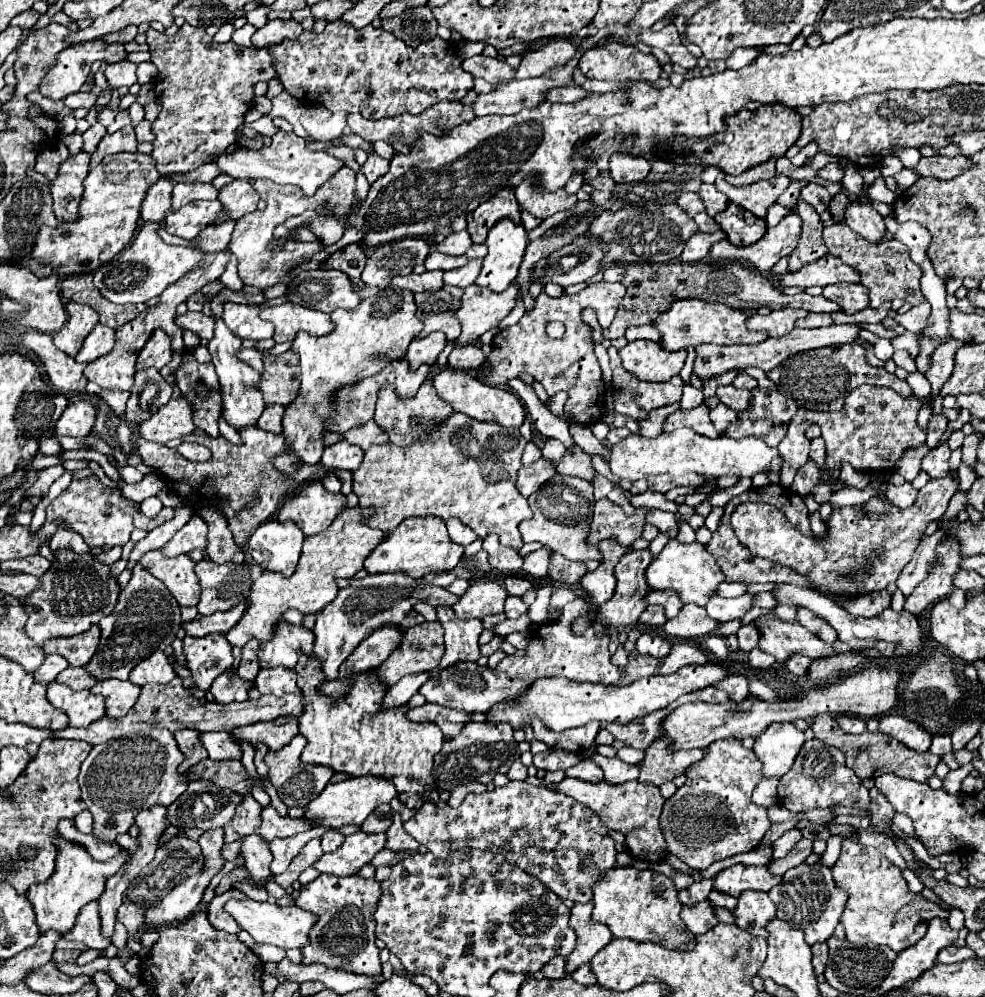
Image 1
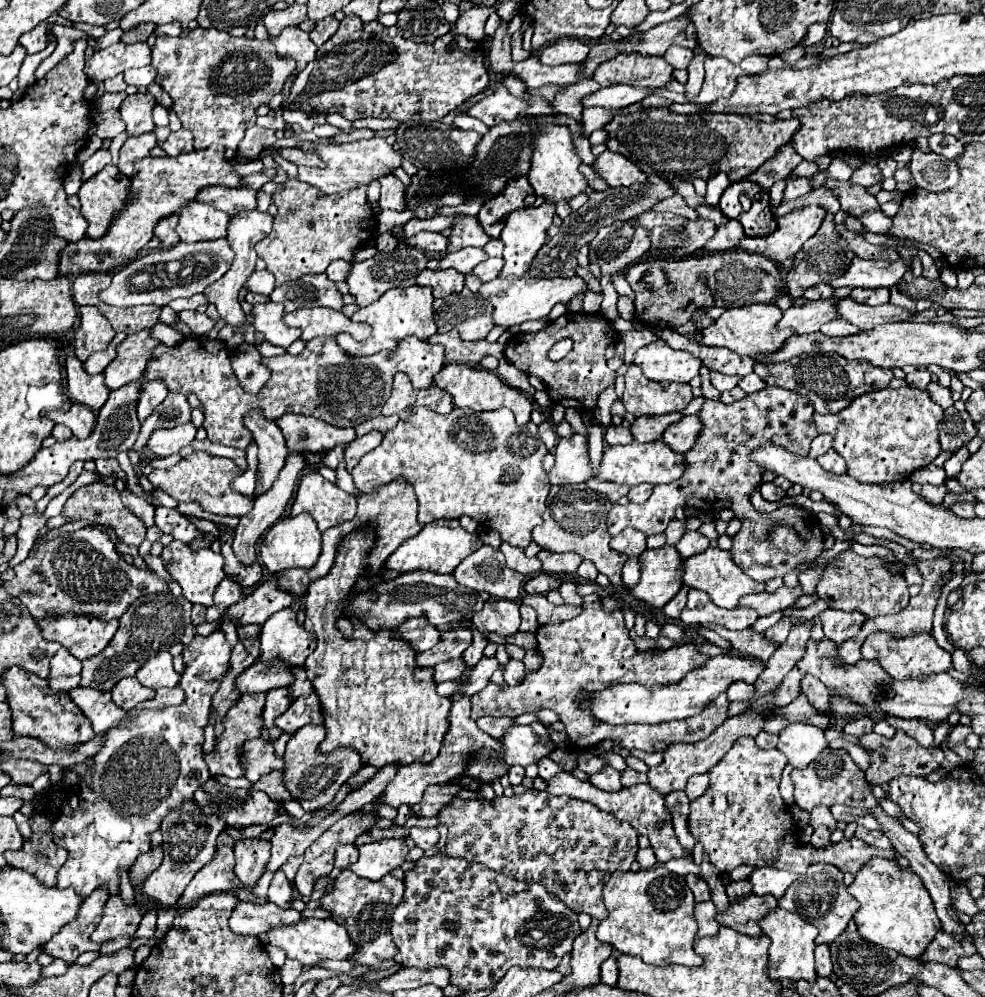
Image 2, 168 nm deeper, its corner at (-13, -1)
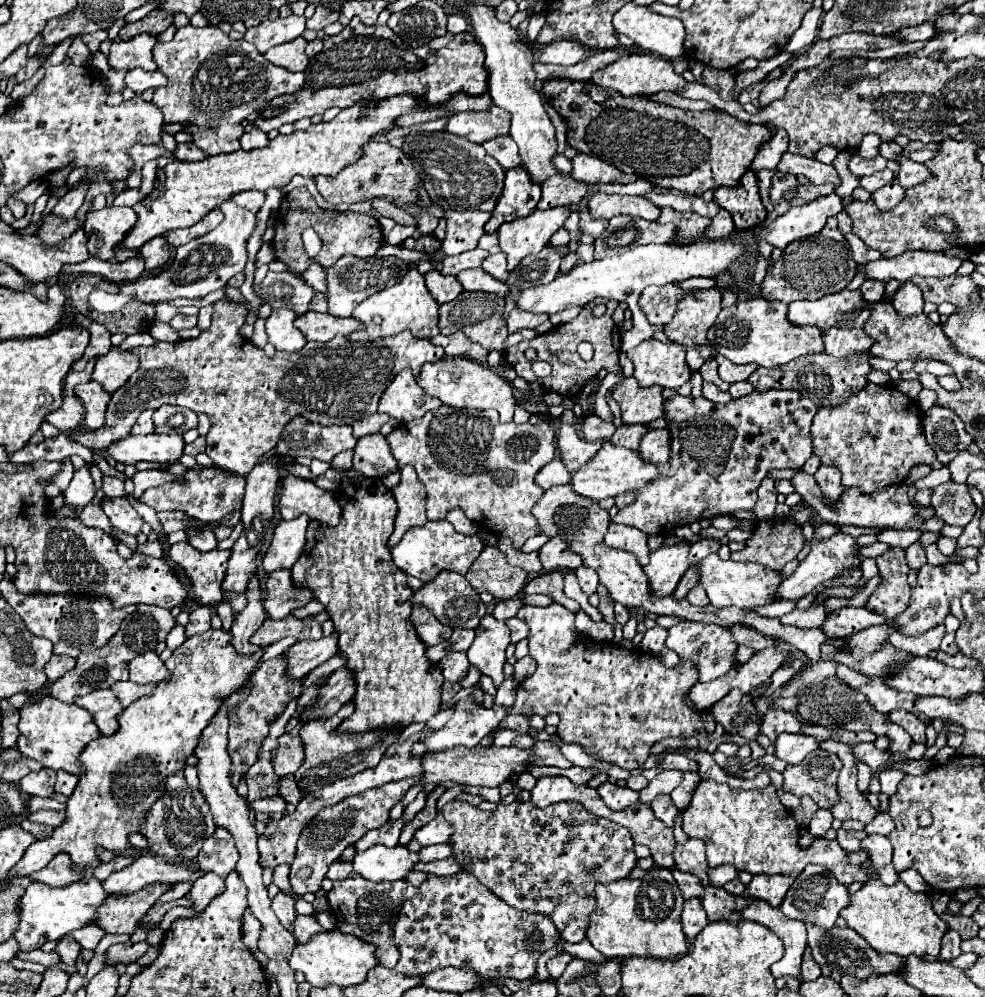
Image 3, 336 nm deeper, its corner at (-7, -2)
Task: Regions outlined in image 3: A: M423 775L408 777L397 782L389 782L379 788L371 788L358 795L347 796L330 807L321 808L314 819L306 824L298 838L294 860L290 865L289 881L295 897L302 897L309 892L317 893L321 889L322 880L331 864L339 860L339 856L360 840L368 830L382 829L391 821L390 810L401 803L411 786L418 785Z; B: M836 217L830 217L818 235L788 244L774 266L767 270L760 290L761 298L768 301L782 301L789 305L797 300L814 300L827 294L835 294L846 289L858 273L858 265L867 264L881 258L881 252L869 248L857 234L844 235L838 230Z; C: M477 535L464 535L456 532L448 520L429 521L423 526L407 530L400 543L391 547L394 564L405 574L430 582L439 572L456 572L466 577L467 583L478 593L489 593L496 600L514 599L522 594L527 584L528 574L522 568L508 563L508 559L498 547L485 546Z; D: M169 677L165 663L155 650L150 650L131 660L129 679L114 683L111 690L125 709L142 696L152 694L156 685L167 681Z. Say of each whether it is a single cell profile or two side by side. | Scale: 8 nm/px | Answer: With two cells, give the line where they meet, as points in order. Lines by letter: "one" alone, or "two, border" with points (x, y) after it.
A: one
B: two, border (845, 235), (845, 240), (849, 244), (853, 260), (857, 265)
C: two, border (485, 546), (470, 565), (465, 575)
D: two, border (129, 679), (137, 683), (152, 682), (155, 685)

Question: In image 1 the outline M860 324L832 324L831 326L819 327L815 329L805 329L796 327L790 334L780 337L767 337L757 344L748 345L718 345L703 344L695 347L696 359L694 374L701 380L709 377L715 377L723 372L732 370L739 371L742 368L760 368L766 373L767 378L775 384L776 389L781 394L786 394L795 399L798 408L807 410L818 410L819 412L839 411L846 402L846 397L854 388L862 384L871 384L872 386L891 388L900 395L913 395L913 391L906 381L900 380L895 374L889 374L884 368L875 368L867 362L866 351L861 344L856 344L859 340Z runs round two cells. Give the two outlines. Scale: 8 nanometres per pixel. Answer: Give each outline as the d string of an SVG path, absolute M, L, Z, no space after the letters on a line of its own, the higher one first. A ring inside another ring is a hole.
M832 324L831 326L819 327L815 329L805 329L796 327L790 334L780 337L767 337L757 344L748 345L718 345L703 344L695 347L696 359L694 374L701 380L709 377L715 377L723 372L732 370L739 371L742 368L760 368L763 372L769 372L786 361L786 358L794 356L794 354L802 353L807 350L825 348L828 346L838 345L854 345L859 340L860 324Z
M861 344L828 346L794 354L779 366L766 372L767 378L775 384L781 394L795 399L798 408L818 410L819 412L839 411L846 402L846 397L854 388L862 384L891 388L900 395L913 395L906 381L895 374L889 374L884 368L875 368L867 362L866 351Z

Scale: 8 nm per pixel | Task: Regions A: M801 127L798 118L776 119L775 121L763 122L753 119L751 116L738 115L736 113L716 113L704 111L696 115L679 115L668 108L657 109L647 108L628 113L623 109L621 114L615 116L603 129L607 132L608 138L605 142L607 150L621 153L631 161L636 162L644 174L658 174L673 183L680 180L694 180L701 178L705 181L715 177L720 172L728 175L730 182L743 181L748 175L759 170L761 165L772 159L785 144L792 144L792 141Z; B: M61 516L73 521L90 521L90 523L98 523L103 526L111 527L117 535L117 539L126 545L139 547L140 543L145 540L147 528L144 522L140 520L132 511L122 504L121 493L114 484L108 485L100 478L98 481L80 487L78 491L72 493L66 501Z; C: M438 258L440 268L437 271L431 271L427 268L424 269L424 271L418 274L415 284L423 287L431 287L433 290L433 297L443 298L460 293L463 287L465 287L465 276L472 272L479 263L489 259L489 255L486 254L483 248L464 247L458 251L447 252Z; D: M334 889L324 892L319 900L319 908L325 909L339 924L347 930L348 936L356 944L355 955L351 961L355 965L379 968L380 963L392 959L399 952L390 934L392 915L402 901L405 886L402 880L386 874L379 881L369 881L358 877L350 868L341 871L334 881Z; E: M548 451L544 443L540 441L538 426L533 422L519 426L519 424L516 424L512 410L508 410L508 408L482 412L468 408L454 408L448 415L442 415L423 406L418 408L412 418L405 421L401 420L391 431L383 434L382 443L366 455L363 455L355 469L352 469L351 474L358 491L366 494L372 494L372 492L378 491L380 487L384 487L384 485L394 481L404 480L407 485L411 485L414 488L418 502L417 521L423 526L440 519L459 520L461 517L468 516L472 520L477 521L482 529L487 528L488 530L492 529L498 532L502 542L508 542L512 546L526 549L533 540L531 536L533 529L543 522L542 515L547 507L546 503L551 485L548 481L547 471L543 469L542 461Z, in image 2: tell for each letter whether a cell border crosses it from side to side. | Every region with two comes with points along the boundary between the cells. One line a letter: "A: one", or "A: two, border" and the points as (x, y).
A: one
B: one
C: two, border (439, 269), (455, 268), (464, 276)
D: one
E: one

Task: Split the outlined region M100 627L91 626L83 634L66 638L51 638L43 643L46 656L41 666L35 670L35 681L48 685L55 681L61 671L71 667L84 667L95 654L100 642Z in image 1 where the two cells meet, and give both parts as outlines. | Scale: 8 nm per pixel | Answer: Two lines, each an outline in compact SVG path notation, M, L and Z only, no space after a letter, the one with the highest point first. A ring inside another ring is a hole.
M91 626L83 634L71 635L66 638L51 638L43 643L46 654L60 654L71 667L84 667L95 654L100 642L100 627Z
M46 654L45 660L35 670L33 676L35 677L35 681L48 685L54 682L58 674L69 666L69 662L63 656L60 656L60 654Z

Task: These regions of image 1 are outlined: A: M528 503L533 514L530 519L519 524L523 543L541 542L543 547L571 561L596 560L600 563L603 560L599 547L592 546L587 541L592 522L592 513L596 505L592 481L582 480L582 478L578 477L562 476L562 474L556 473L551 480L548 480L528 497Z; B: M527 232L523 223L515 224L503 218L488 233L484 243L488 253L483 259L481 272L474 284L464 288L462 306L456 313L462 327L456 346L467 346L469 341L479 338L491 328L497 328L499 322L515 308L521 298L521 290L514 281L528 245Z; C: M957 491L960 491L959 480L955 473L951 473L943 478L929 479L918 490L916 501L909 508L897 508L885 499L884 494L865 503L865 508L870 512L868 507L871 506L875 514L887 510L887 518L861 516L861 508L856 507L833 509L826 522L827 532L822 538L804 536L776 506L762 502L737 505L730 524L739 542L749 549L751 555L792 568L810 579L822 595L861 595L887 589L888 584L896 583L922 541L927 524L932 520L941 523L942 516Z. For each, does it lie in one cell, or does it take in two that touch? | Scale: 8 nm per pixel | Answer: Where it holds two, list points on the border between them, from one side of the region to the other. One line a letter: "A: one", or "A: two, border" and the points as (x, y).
A: one
B: two, border (513, 283), (502, 291), (493, 291), (485, 286), (474, 284)
C: one

